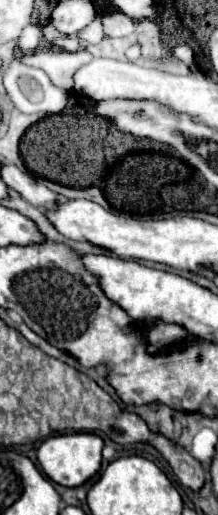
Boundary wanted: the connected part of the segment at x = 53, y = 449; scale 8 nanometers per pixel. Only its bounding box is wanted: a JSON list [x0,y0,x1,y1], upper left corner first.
[38,432,104,486]

